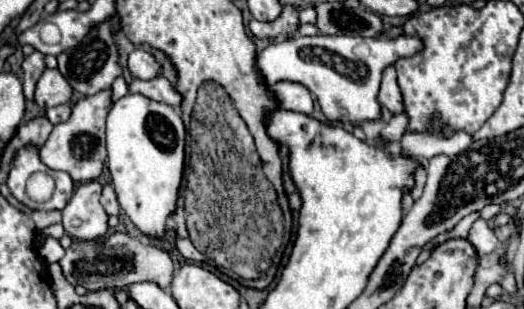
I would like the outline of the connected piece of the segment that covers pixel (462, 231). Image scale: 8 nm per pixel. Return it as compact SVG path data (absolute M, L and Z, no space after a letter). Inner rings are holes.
M471 213L471 217L465 217L453 231L447 231L447 233L443 233L443 235L439 235L439 237L435 237L435 245L439 245L439 243L443 243L443 241L447 241L447 239L451 239L451 237L467 237L469 235L469 227L471 227L471 223L475 221L475 219L479 219L479 213Z

